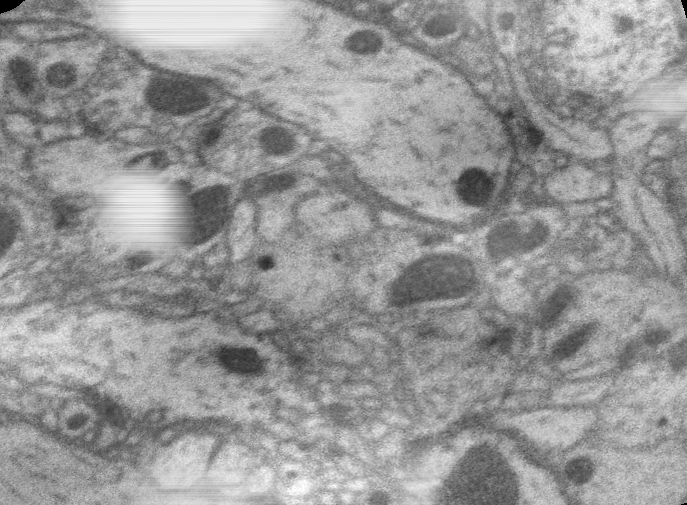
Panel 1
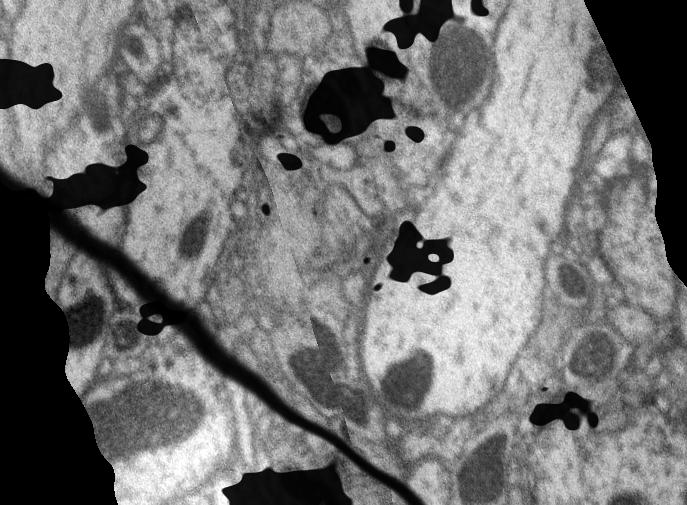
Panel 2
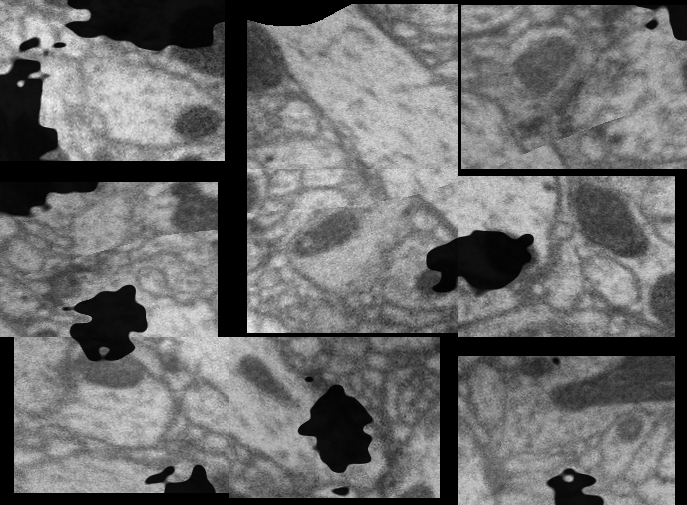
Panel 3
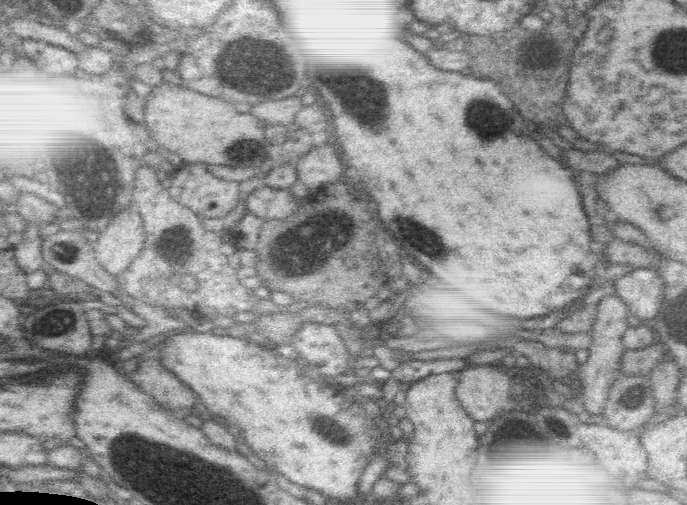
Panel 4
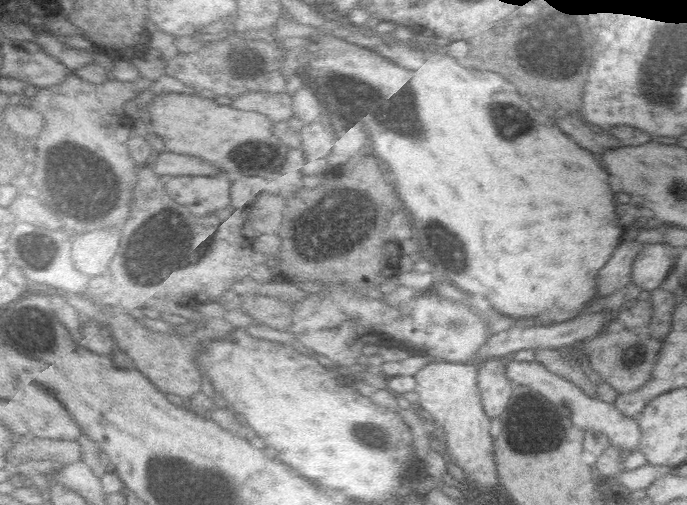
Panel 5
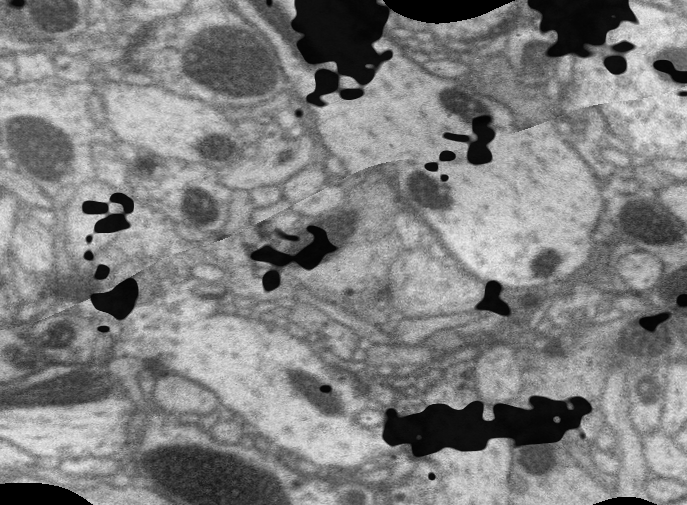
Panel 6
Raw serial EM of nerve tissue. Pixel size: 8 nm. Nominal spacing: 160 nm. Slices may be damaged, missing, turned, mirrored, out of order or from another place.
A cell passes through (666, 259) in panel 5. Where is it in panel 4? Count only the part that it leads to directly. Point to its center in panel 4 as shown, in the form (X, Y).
(642, 290)

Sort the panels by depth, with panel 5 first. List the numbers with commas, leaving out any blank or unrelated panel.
5, 4, 6, 3, 2, 1

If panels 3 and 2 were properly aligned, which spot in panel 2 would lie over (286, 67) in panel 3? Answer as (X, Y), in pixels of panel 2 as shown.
(474, 117)

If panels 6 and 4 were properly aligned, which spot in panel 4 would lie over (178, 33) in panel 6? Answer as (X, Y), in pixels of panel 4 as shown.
(199, 39)

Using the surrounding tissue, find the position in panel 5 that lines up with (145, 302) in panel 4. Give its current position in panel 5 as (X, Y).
(116, 300)

